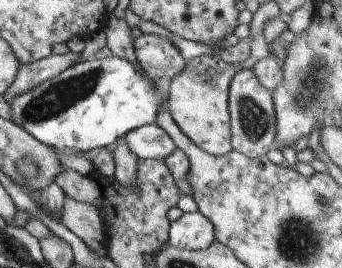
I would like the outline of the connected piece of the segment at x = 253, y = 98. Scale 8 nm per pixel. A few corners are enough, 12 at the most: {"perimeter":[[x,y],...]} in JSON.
{"perimeter":[[249,70],[228,85],[233,150],[265,156],[275,143],[272,93]]}

